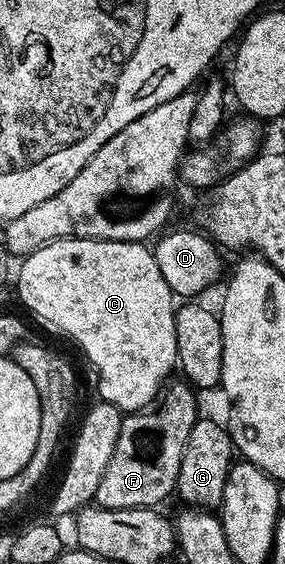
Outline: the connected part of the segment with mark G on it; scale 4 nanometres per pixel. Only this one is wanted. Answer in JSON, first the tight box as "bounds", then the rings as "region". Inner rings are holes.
{"bounds":[175,417,233,511],"region":[[[197,417],[194,428],[190,428],[190,436],[186,440],[186,452],[182,452],[182,460],[178,464],[178,480],[175,488],[178,498],[180,494],[181,500],[189,507],[215,511],[224,499],[226,480],[230,476],[233,461],[232,435],[214,419]]]}

